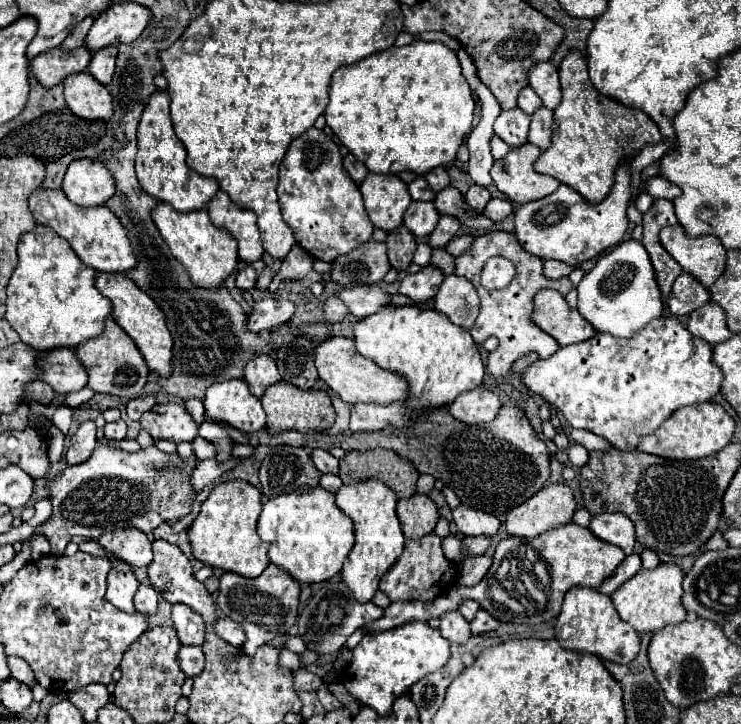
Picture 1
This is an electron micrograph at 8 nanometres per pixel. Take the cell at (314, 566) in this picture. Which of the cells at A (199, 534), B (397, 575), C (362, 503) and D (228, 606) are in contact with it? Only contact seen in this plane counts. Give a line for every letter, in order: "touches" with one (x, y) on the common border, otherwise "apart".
A: touches (259, 535)
B: apart
C: touches (353, 529)
D: touches (285, 572)

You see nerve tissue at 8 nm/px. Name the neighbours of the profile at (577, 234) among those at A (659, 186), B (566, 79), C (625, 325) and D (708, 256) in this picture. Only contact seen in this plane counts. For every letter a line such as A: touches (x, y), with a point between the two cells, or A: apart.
A: apart
B: touches (607, 193)
C: touches (609, 249)
D: apart

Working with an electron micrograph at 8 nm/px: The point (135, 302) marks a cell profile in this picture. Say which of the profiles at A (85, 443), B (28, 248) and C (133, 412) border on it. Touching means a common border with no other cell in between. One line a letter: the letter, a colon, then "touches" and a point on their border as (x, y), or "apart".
A: apart
B: touches (103, 294)
C: apart

